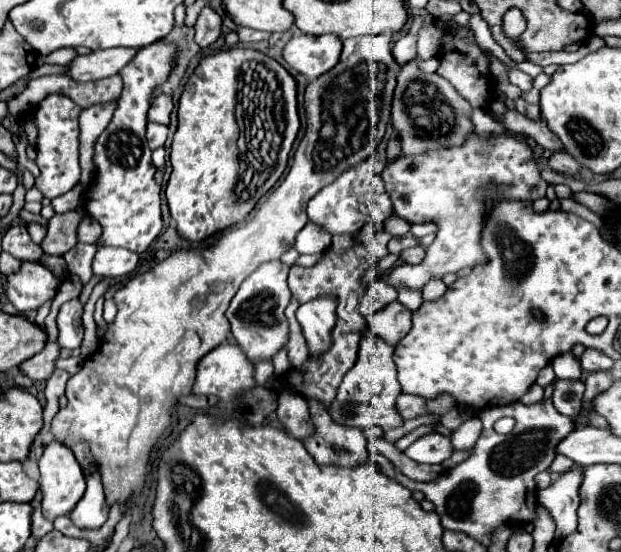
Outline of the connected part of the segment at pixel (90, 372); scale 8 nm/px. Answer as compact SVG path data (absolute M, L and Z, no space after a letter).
M379 34L379 36L359 36L359 38L355 36L355 40L345 40L345 42L343 42L343 54L341 54L339 64L337 64L335 68L331 68L331 72L325 72L323 76L319 76L315 82L311 82L311 84L307 86L307 90L305 90L305 100L303 100L305 116L307 116L305 138L299 142L299 146L297 146L297 150L295 150L295 156L293 156L293 164L291 164L287 176L283 178L283 182L281 182L281 184L279 184L279 186L277 186L277 188L275 188L263 202L257 204L257 208L249 214L249 218L247 218L245 224L237 224L237 226L231 226L231 228L223 230L223 232L219 234L219 238L217 238L217 244L213 244L211 248L191 250L191 252L189 252L189 250L179 250L179 252L171 254L167 260L159 262L159 264L157 264L155 268L151 268L149 272L131 278L131 280L129 280L129 282L115 294L113 300L115 300L115 304L117 304L117 308L119 308L119 310L117 310L117 316L115 316L115 320L111 322L111 326L107 328L107 334L105 334L103 340L101 340L101 348L87 360L87 366L83 366L81 372L77 372L75 376L69 378L69 382L67 382L67 398L69 398L69 404L67 404L65 408L61 408L61 410L55 414L53 422L51 422L51 434L53 434L53 438L59 438L59 440L67 442L67 428L71 428L71 432L75 432L75 434L71 436L71 444L67 444L67 446L73 450L73 454L75 454L77 460L81 462L81 468L83 468L83 470L87 470L87 468L91 468L91 466L99 468L99 476L101 476L103 486L105 486L105 492L107 492L107 508L111 508L113 504L119 504L119 506L123 508L123 512L125 512L127 502L133 500L133 498L137 498L137 496L143 492L143 488L145 488L145 480L147 480L147 472L149 472L149 470L147 470L147 466L149 466L149 454L151 454L151 450L157 446L157 442L167 434L167 430L169 430L169 426L171 426L171 410L175 408L177 400L179 400L181 396L191 394L191 386L193 386L193 382L195 382L195 374L197 374L197 362L199 362L207 352L211 352L213 348L217 348L219 344L223 344L223 342L227 340L227 334L229 334L229 322L227 322L227 318L225 318L225 310L227 310L231 298L235 296L235 292L239 290L241 282L243 282L251 272L255 272L255 268L259 268L259 264L281 258L281 254L283 254L285 250L289 250L289 248L295 244L295 236L297 236L297 232L307 224L307 212L305 212L307 202L309 202L321 188L325 188L327 184L331 184L331 182L337 178L337 174L343 174L347 168L351 168L351 166L355 166L355 164L367 160L367 158L375 152L379 140L383 140L385 128L387 128L387 124L389 124L391 98L393 98L393 90L395 90L395 80L397 80L397 74L399 74L399 70L401 70L401 68L397 66L397 62L393 60L393 54L391 54L389 44L391 44L391 36L389 36L389 34Z

